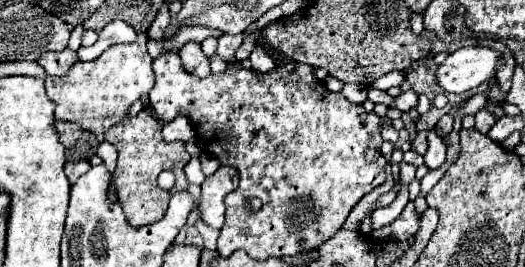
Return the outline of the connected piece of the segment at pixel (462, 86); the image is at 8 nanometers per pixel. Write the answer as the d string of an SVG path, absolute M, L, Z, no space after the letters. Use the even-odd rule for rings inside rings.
M465 46L455 50L437 68L437 84L445 92L467 92L477 82L489 80L501 64L495 50L483 46Z

